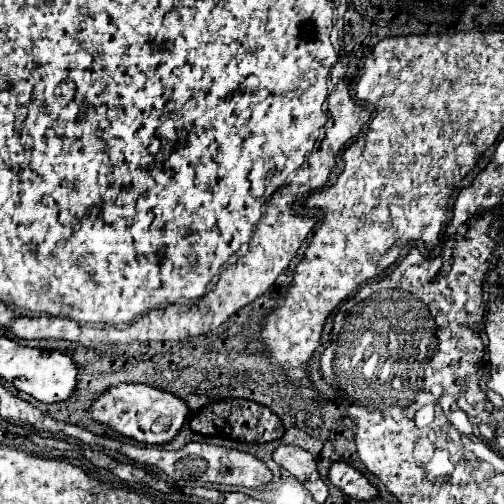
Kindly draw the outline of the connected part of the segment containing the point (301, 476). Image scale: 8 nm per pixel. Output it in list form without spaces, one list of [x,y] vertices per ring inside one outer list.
[[[279,446],[273,454],[273,460],[289,474],[293,474],[301,484],[305,484],[317,470],[315,458],[307,450],[297,446]]]

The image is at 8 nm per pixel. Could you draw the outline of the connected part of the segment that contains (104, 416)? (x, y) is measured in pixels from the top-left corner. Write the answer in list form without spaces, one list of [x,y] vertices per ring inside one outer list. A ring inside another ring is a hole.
[[[119,384],[107,390],[103,396],[99,396],[99,400],[91,406],[89,414],[97,422],[111,426],[123,436],[135,438],[137,442],[167,444],[183,428],[183,424],[191,416],[191,410],[181,398],[177,398],[171,392],[147,386],[147,384]]]

